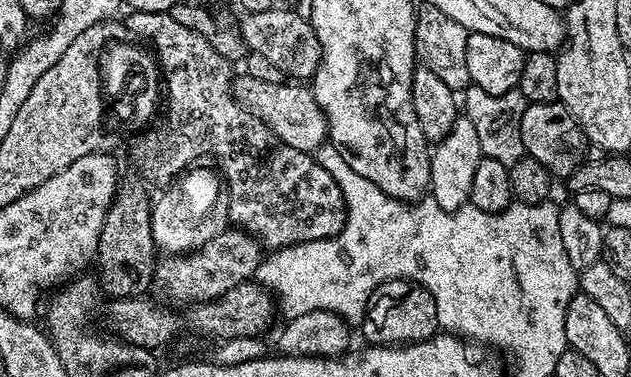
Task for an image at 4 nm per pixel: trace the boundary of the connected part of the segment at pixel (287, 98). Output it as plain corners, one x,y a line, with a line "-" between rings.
240,75
234,78
233,92
240,105
269,126
277,139
289,143
289,147
314,154
328,140
327,120
314,92
306,84
288,83
286,80
281,83
264,83
261,79

